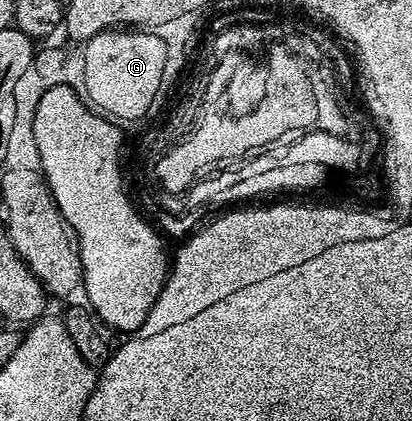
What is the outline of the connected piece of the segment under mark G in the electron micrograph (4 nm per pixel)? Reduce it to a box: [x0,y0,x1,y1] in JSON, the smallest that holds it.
[84,35,164,120]

